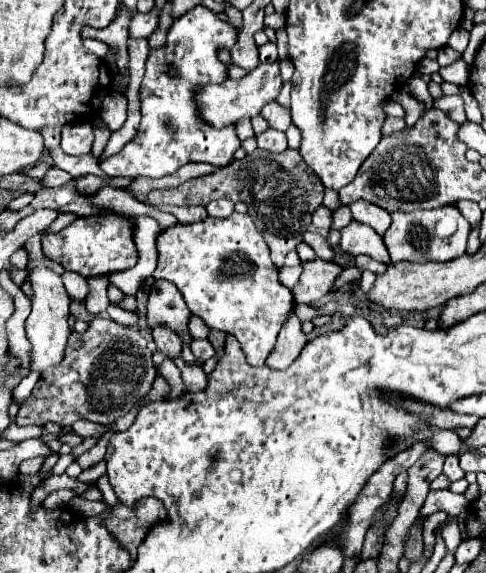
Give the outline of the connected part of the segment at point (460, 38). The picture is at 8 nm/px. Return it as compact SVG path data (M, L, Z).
M456 28L456 30L452 32L452 36L448 38L448 46L462 54L462 52L466 50L466 46L468 46L468 38L470 38L470 34L468 34L464 28Z

